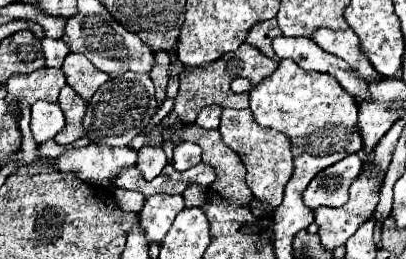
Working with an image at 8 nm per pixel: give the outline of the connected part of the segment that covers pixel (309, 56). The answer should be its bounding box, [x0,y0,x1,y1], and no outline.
[273,37,367,99]

